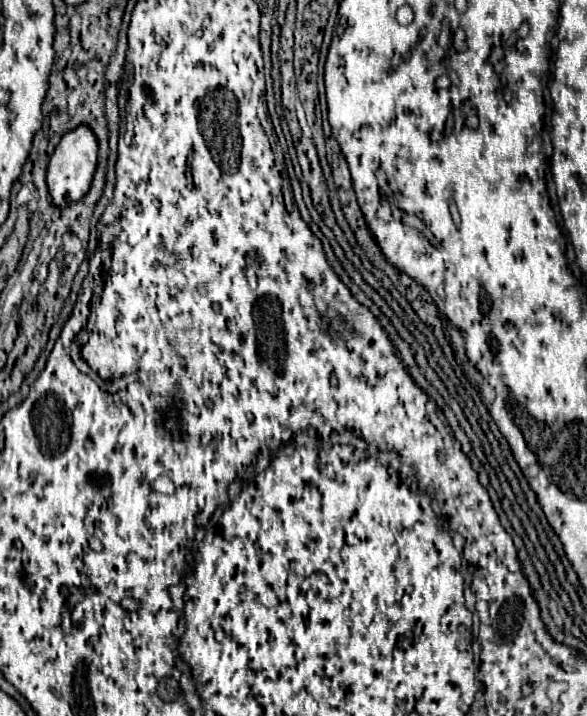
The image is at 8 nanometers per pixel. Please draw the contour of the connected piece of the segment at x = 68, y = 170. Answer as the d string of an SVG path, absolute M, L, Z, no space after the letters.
M80 124L78 128L64 134L64 138L56 146L56 150L50 158L50 164L48 164L46 182L48 182L52 202L60 208L68 206L70 200L78 202L90 190L96 162L98 162L98 140L96 140L96 134L86 124Z

